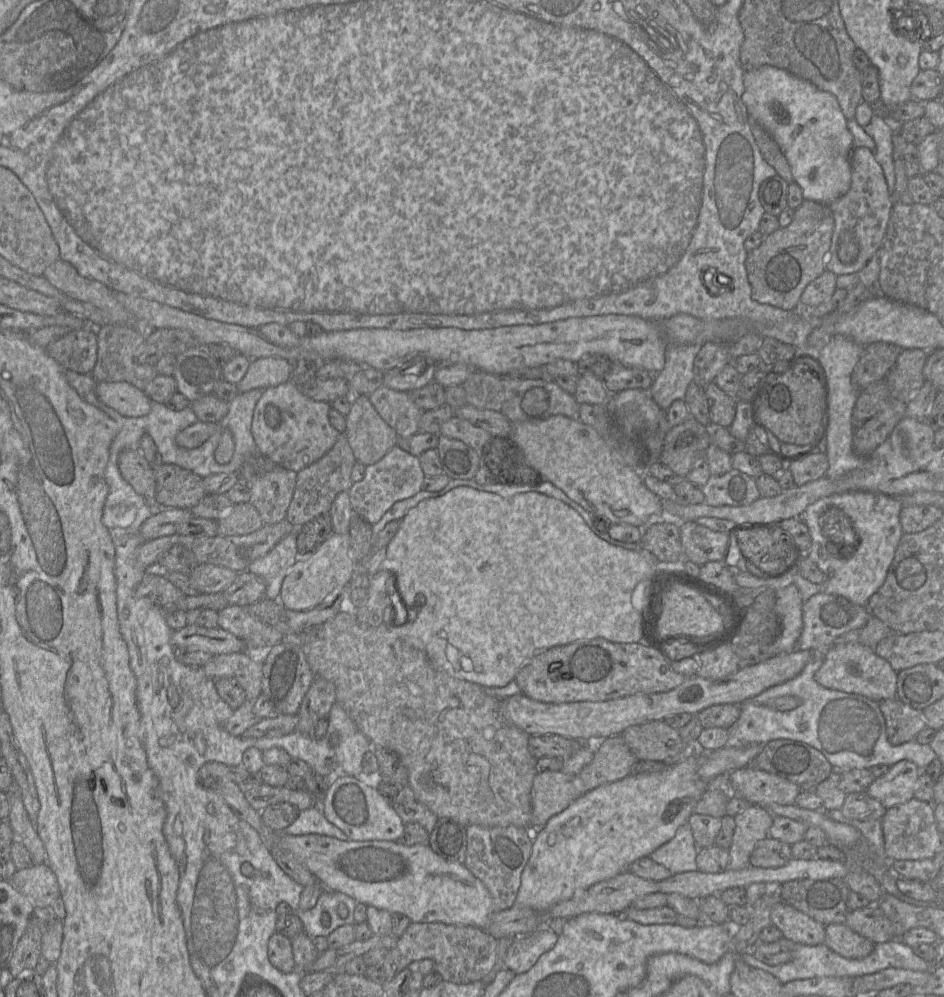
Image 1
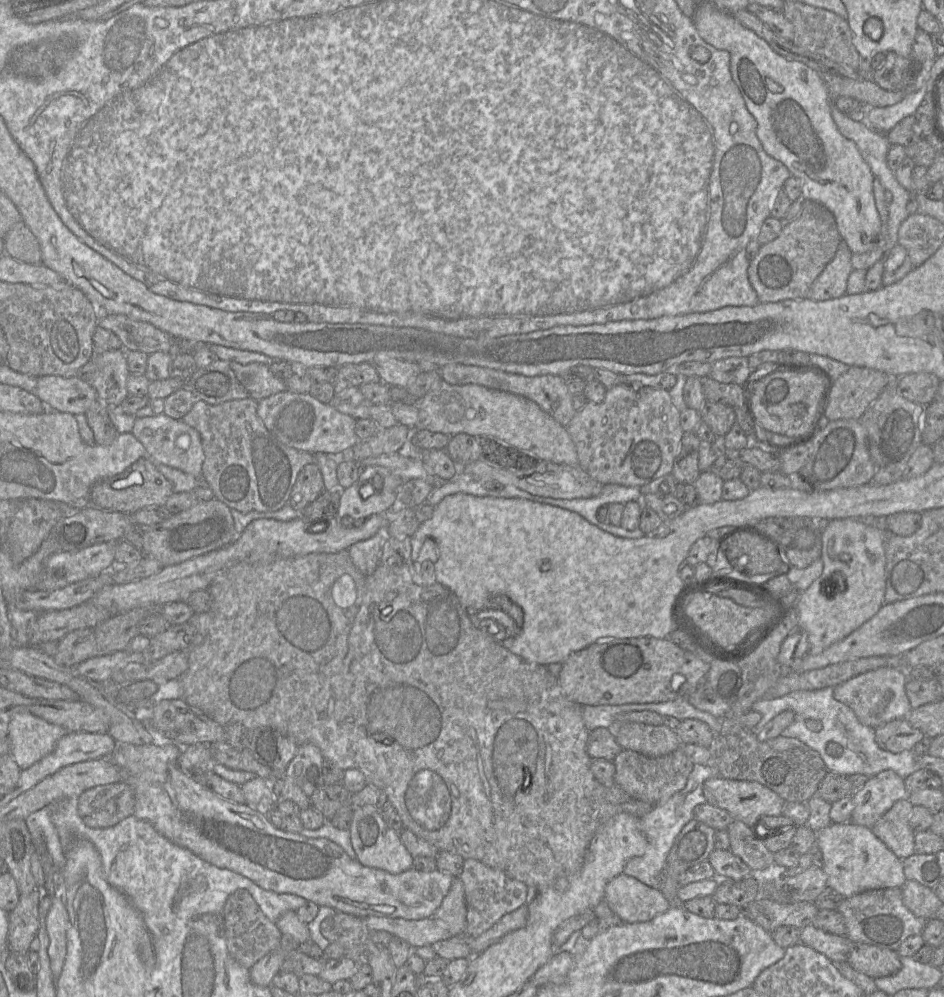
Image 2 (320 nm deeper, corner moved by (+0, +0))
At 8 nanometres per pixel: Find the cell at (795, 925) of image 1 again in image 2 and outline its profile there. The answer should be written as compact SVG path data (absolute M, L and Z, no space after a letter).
M808 925L801 929L800 942L824 954L832 962L845 962L852 941L847 936L831 934Z

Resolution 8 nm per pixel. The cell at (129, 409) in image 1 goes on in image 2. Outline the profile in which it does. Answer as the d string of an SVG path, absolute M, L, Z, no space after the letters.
M48 375L37 378L34 394L48 409L70 413L85 414L98 400L93 386L76 375Z

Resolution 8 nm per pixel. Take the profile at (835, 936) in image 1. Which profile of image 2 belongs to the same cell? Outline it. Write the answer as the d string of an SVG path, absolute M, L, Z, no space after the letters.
M851 942L847 962L873 979L893 975L902 967L898 951L862 942Z

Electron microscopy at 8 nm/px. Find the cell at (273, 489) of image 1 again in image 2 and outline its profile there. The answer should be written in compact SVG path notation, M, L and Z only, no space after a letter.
M246 398L211 405L197 401L182 421L201 436L205 459L202 479L211 488L214 498L240 512L272 512L281 509L289 500L292 487L301 469L314 462L314 454L297 450L281 443L266 428L257 414L258 401Z

